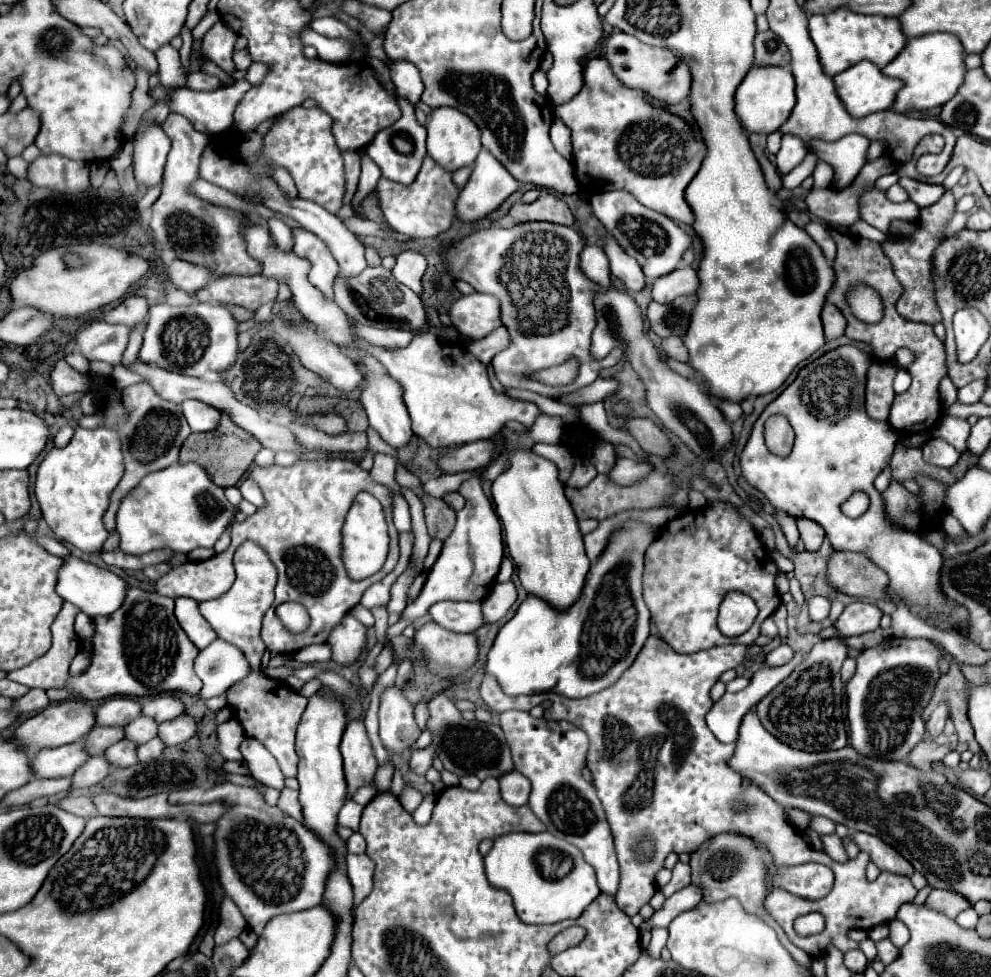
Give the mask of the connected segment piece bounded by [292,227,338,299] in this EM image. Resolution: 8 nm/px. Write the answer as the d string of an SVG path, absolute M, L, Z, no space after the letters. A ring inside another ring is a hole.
M302 227L292 229L292 237L294 237L296 255L312 261L308 281L314 287L318 287L320 291L324 291L324 295L328 295L328 299L332 299L332 283L338 275L338 263L332 257L328 245L318 235L314 235Z

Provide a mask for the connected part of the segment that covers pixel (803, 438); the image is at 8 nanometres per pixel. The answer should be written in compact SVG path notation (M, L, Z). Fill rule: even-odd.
M844 345L806 365L794 383L788 385L754 423L740 455L742 475L770 501L774 511L820 523L836 551L864 553L874 565L886 571L890 589L900 595L920 619L932 621L940 615L940 629L960 631L960 621L966 623L968 613L964 607L952 607L940 591L940 551L930 545L922 533L892 523L886 515L882 493L874 487L876 465L890 463L898 431L892 431L890 423L876 423L866 415L864 389L870 363L872 357L866 351ZM774 413L786 415L796 433L788 457L778 457L764 445L764 421ZM856 491L864 491L870 497L870 507L862 517L850 519L842 513L840 505Z

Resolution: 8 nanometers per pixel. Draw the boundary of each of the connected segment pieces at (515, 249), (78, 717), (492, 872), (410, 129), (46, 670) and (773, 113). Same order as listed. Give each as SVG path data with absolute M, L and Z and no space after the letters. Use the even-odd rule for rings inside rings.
M522 223L510 229L492 227L476 231L446 251L452 277L470 283L480 293L490 293L500 299L502 323L512 343L492 359L492 365L504 387L530 389L544 397L560 399L562 395L594 383L600 369L620 363L622 351L618 349L604 359L594 359L590 353L590 335L596 325L596 311L592 311L596 283L580 275L578 255L582 249L584 239L574 227ZM568 359L578 359L580 371L576 381L566 387L548 387L526 379L526 375L534 371L562 365Z
M66 699L60 703L52 703L38 715L26 719L18 729L16 729L16 743L24 743L30 751L40 751L40 747L60 747L64 743L74 743L76 739L84 739L88 731L94 727L96 715L94 707L84 703L82 699Z
M550 831L542 833L506 833L494 839L492 849L484 857L484 869L488 883L494 889L508 891L514 899L514 909L522 923L528 925L554 925L566 919L578 919L582 911L600 895L594 867L584 861L580 849L564 839L558 839Z
M400 101L400 107L402 107L402 119L396 121L392 127L380 131L372 143L366 147L366 153L370 155L370 159L380 167L382 171L382 177L394 181L394 183L400 183L400 185L410 185L420 167L422 167L422 161L426 157L426 129L422 125L418 125L416 117L414 117L414 107L408 103L408 101Z
M64 603L62 611L58 613L56 621L52 623L52 647L38 659L34 659L30 665L22 667L22 669L16 669L16 671L10 671L6 677L10 681L16 681L16 683L22 683L26 687L40 687L40 689L50 689L50 687L64 687L66 679L68 679L68 667L70 667L70 661L74 659L76 651L78 651L78 645L80 645L80 639L74 631L74 617L78 615L78 607L72 605L72 603Z
M752 67L740 87L736 89L736 115L742 123L742 127L748 133L762 133L770 135L774 131L780 131L780 127L786 123L788 115L794 107L794 79L788 69L780 67Z

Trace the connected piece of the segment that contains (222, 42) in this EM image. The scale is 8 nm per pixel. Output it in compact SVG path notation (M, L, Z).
M218 21L206 35L204 35L204 53L220 65L224 71L234 71L232 51L236 43L236 33L228 29L222 21Z

